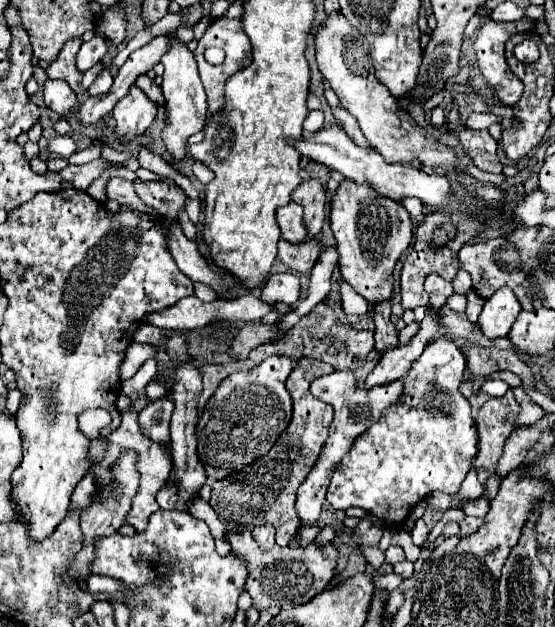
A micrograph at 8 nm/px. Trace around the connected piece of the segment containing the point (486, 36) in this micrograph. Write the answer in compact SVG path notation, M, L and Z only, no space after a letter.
M519 19L515 23L495 23L495 21L487 21L485 25L479 27L477 31L477 37L475 37L475 53L477 53L477 59L479 59L479 69L481 73L485 75L485 79L489 81L493 93L495 93L495 99L497 103L501 105L509 105L513 107L519 99L521 99L521 93L523 93L523 83L509 71L507 67L507 61L505 61L505 43L511 35L515 33L523 33L523 31L529 31L531 29L531 19Z

